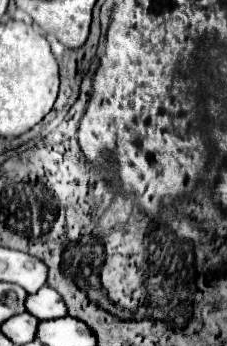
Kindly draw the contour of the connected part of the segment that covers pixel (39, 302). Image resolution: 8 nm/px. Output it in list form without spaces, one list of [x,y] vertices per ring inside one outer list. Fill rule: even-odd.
[[[49,285],[41,287],[35,295],[27,295],[25,309],[37,319],[57,319],[65,317],[65,303]]]

